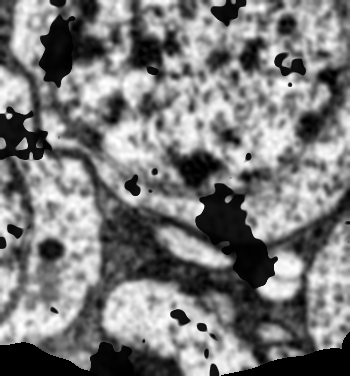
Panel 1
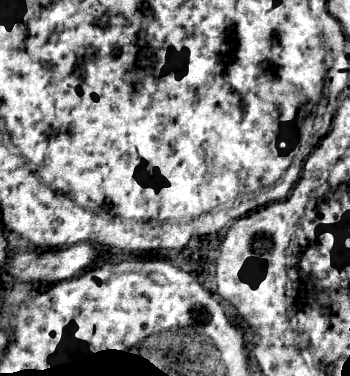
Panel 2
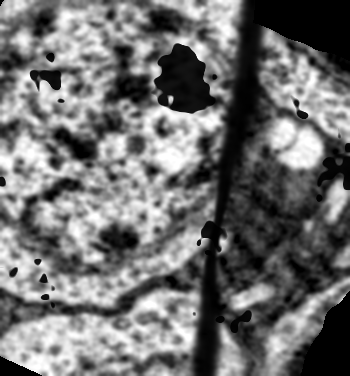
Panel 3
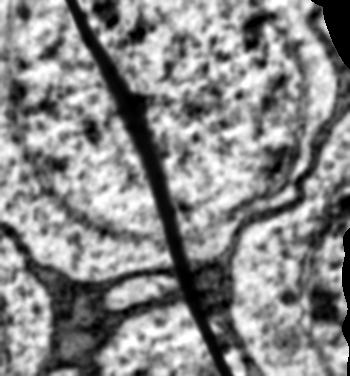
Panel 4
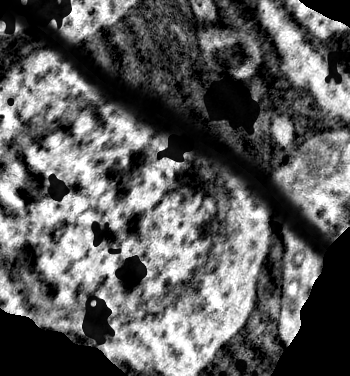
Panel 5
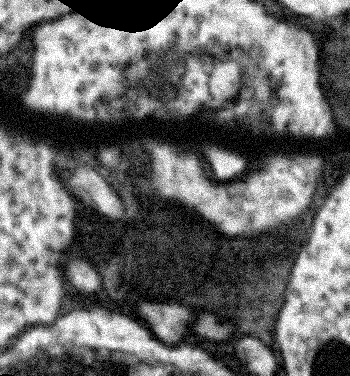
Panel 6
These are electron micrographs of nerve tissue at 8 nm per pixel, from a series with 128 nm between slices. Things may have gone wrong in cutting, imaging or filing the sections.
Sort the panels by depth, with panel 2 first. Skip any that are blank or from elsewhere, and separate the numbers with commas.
2, 4, 1, 3, 5, 6

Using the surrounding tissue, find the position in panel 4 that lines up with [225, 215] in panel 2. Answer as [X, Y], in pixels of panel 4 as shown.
[226, 247]

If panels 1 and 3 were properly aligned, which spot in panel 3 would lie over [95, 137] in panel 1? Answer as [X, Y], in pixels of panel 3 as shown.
[138, 263]

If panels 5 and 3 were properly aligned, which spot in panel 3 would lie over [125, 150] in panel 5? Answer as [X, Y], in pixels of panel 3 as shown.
[150, 125]

